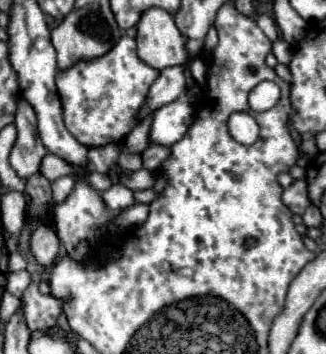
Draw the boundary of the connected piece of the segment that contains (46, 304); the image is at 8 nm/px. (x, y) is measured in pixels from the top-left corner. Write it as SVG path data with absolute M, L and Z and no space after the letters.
M30 283L20 297L20 311L28 329L46 329L46 323L56 323L58 315L70 299L58 299L54 295L42 295L36 283Z

